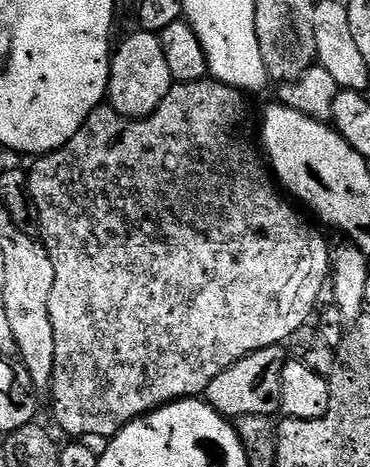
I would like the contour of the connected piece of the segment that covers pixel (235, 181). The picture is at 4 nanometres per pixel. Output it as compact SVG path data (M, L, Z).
M212 78L196 80L190 84L174 83L173 89L167 94L167 98L163 100L152 115L145 117L143 120L129 120L125 116L120 116L118 112L108 106L95 109L87 118L87 122L83 122L83 126L77 131L75 138L71 138L56 152L42 155L38 159L41 161L34 168L31 168L29 172L29 196L33 199L33 204L37 208L39 236L49 252L54 270L51 298L49 299L49 317L51 318L51 326L55 330L55 362L53 363L53 379L51 381L53 416L57 419L58 426L69 435L69 438L84 438L86 436L112 438L125 429L133 420L137 420L140 416L148 416L150 412L162 408L164 404L172 404L175 400L200 397L207 390L207 386L211 386L211 382L215 382L215 378L219 378L219 374L223 374L223 370L235 366L235 362L239 362L244 356L249 356L253 352L270 348L276 344L284 345L291 338L291 334L295 334L295 330L299 330L303 325L310 323L311 317L309 315L313 312L313 306L307 300L301 302L299 296L304 286L311 285L317 276L321 280L325 279L326 281L328 279L331 272L331 248L329 252L328 242L307 221L301 220L300 214L288 204L290 201L279 191L262 153L256 147L253 149L243 137L236 136L233 133L233 124L241 124L245 120L245 100L247 100L246 93L242 92L241 89L233 88L229 84L220 84L219 81Z

